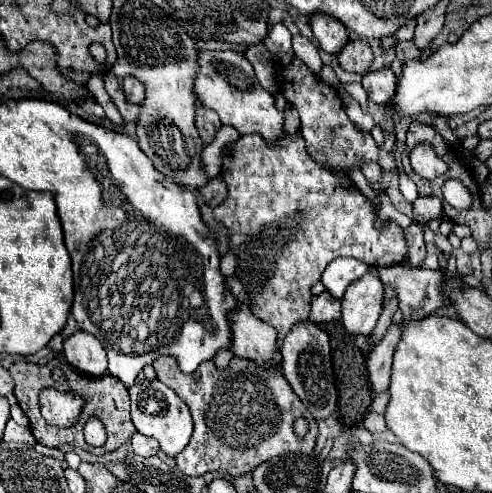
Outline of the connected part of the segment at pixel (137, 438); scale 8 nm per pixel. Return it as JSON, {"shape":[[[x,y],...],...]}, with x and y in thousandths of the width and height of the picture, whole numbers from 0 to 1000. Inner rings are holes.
{"shape":[[[274,878],[266,886],[266,907],[287,927],[307,927],[307,923],[319,923],[319,915],[323,915],[323,899],[315,890],[287,882],[287,878]]]}

